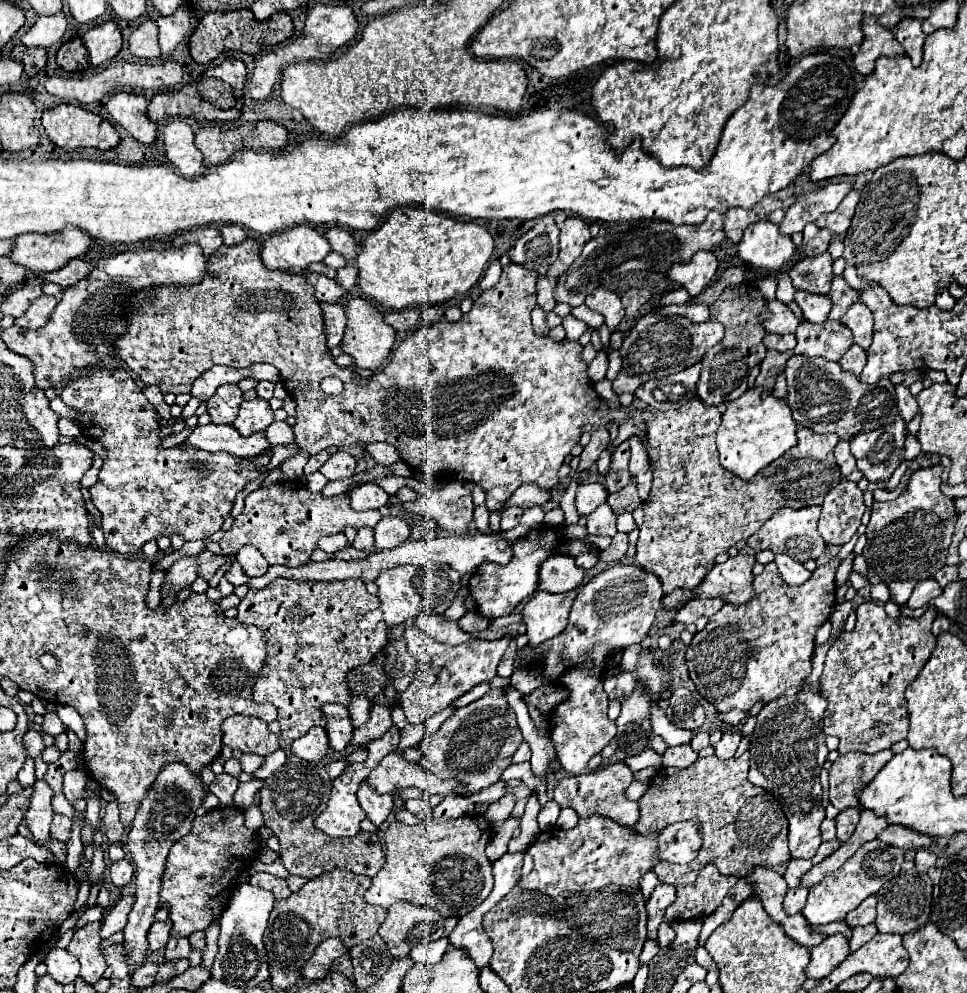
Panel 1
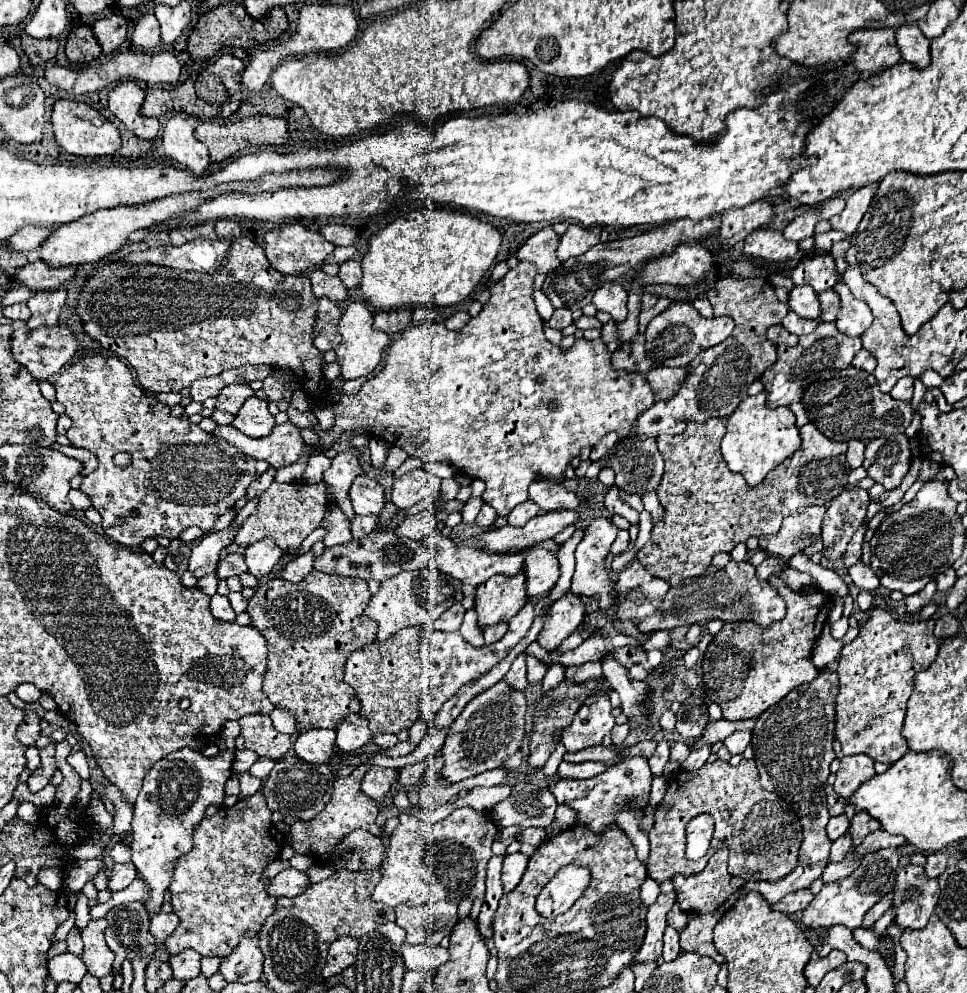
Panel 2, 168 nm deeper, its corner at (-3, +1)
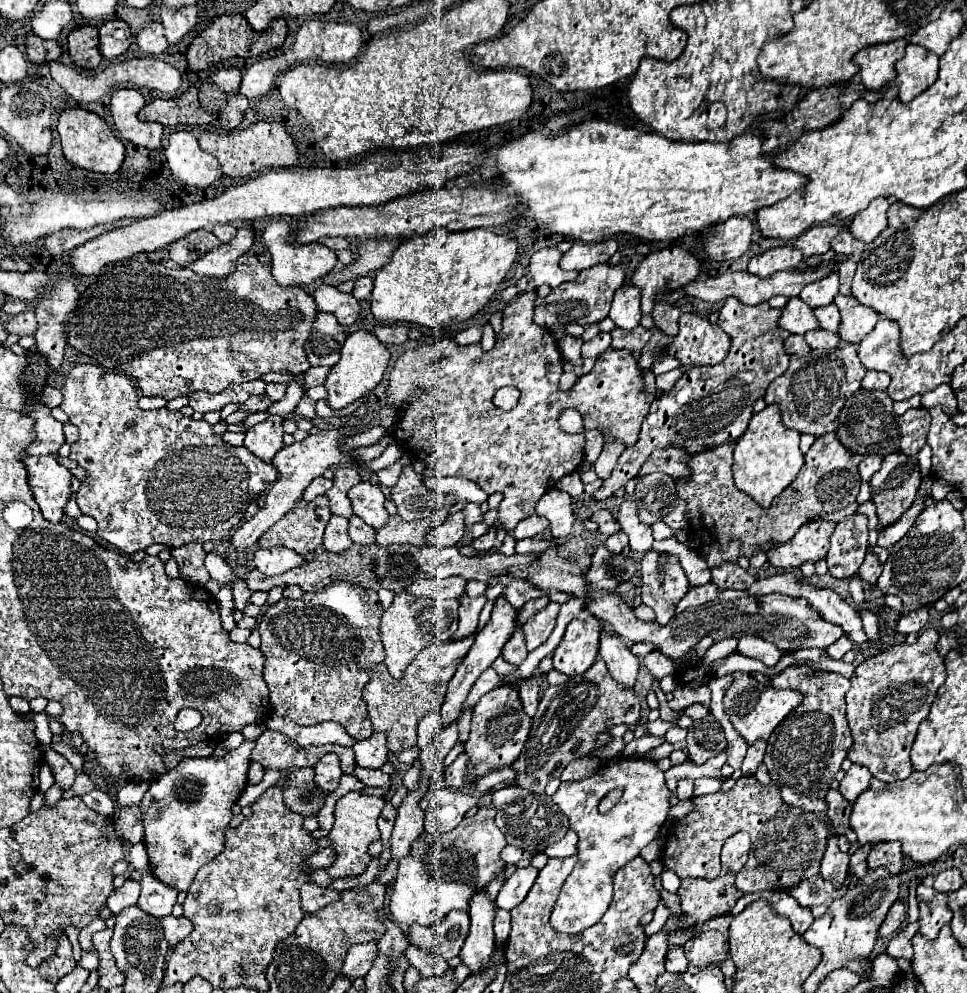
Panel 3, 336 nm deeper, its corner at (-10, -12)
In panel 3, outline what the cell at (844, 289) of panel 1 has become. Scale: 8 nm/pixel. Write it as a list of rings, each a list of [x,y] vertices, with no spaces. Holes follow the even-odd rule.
[[[830,303],[830,305],[826,305],[826,307],[818,307],[818,309],[816,309],[816,317],[818,317],[822,329],[838,333],[840,313],[838,313],[838,307],[836,307],[834,303]]]

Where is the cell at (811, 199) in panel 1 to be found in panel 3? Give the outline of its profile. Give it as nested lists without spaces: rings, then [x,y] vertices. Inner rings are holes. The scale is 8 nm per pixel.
[[[820,225],[812,227],[810,231],[802,233],[802,237],[796,239],[794,247],[804,251],[804,257],[810,255],[822,255],[830,249],[830,241],[838,235],[838,231],[844,231],[842,225]]]

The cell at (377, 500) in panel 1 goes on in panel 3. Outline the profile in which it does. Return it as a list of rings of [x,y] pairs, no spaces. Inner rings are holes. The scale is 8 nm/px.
[[[358,483],[348,491],[348,497],[354,507],[354,515],[364,519],[368,525],[374,529],[380,529],[388,521],[388,513],[384,509],[384,493],[380,491],[378,485],[370,483]]]

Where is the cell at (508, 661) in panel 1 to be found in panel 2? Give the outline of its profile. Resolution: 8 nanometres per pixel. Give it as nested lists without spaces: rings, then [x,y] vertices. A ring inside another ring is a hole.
[[[521,654],[521,656],[513,662],[511,670],[509,670],[507,676],[505,676],[505,682],[507,682],[513,690],[525,690],[525,688],[529,686],[529,682],[527,682],[527,668],[525,668],[525,654]]]

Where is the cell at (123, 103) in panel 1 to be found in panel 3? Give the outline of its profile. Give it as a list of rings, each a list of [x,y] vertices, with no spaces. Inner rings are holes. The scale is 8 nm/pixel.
[[[118,89],[110,99],[110,113],[114,125],[120,131],[120,137],[146,147],[158,149],[162,141],[164,127],[158,123],[140,123],[138,111],[146,105],[146,99],[136,89]]]

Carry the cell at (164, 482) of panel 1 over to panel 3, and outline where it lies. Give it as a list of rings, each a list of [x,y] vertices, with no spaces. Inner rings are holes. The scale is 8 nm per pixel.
[[[74,365],[62,385],[62,395],[64,395],[64,401],[60,405],[60,409],[70,417],[70,423],[76,425],[80,429],[80,439],[76,443],[72,443],[72,451],[70,451],[70,459],[74,459],[80,467],[86,469],[88,473],[88,479],[80,485],[78,493],[76,493],[76,503],[80,507],[80,511],[84,515],[90,515],[98,521],[98,537],[104,539],[106,543],[110,543],[114,549],[118,549],[120,553],[126,553],[126,555],[132,555],[140,549],[146,549],[154,543],[162,543],[170,549],[174,547],[182,547],[186,543],[192,543],[192,541],[198,541],[198,543],[204,543],[204,541],[218,541],[218,539],[224,539],[242,519],[244,511],[248,509],[248,505],[262,493],[262,491],[268,491],[272,487],[272,483],[278,479],[278,471],[270,465],[270,463],[264,463],[262,459],[258,459],[256,455],[252,455],[246,447],[232,447],[228,443],[222,441],[220,435],[214,435],[212,433],[212,427],[200,419],[200,421],[194,421],[192,417],[184,417],[180,411],[168,411],[166,407],[158,409],[158,411],[142,411],[138,407],[138,393],[136,393],[136,387],[132,385],[130,377],[126,375],[118,375],[118,373],[108,373],[104,371],[102,367],[98,365]]]

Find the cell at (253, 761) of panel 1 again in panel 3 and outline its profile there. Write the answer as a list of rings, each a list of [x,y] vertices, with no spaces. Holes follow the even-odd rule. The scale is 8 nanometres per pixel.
[[[252,761],[250,763],[250,769],[248,769],[248,783],[250,785],[256,785],[256,783],[262,781],[262,777],[264,777],[264,767],[260,763]]]

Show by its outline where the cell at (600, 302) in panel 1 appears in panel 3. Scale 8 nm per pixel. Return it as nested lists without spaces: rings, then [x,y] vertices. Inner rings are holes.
[[[624,283],[614,293],[612,309],[610,309],[608,317],[616,323],[616,327],[632,331],[642,319],[642,315],[640,315],[640,289],[634,287],[632,283]]]

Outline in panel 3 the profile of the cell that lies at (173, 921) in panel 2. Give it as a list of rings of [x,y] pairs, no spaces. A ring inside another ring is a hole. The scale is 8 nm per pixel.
[[[172,915],[162,919],[162,927],[164,927],[164,937],[170,943],[170,947],[176,947],[178,941],[186,939],[190,935],[190,931],[192,931],[192,923],[186,917],[174,919]]]

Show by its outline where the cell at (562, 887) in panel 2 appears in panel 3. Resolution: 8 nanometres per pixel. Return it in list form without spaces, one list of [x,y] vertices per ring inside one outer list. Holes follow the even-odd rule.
[[[624,759],[612,765],[602,763],[600,769],[582,781],[564,781],[552,795],[554,803],[570,819],[570,829],[578,833],[578,863],[560,889],[558,901],[550,915],[550,925],[558,933],[580,933],[594,925],[612,901],[614,871],[634,859],[646,847],[664,823],[670,803],[670,791],[664,783],[664,773],[654,761]],[[622,789],[622,799],[604,815],[598,813],[600,799],[612,791]]]

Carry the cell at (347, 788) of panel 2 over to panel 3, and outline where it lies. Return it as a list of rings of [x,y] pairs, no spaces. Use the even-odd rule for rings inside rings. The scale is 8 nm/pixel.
[[[352,791],[346,793],[344,797],[340,797],[336,801],[336,811],[334,811],[334,827],[328,833],[330,839],[330,847],[336,853],[336,861],[334,865],[330,865],[326,871],[332,879],[338,877],[350,877],[350,875],[362,875],[370,863],[370,855],[368,855],[368,845],[380,839],[380,831],[376,825],[378,815],[384,809],[384,799],[382,797],[372,797],[372,795],[364,795],[360,791]]]

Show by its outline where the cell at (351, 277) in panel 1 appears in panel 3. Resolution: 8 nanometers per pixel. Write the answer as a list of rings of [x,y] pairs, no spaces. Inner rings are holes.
[[[370,275],[358,277],[358,279],[354,281],[354,291],[352,291],[352,295],[354,295],[356,299],[368,299],[370,293],[372,293],[372,277],[370,277]]]

